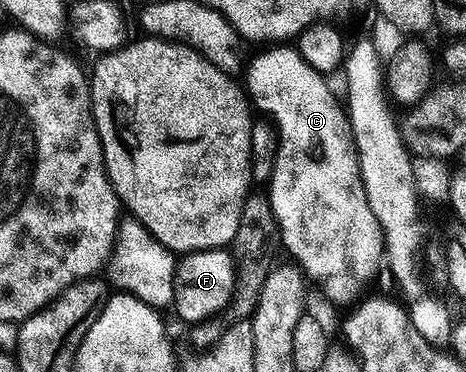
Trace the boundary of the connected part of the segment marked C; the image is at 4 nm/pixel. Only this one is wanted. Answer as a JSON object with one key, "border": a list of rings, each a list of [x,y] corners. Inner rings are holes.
{"border":[[[269,47],[266,49],[269,50],[267,50],[266,53],[259,54],[250,65],[248,62],[247,68],[243,73],[243,78],[245,77],[243,85],[247,90],[247,96],[251,102],[252,108],[254,110],[262,109],[262,111],[265,112],[262,114],[273,122],[277,130],[277,158],[275,159],[273,175],[267,182],[267,196],[273,208],[275,219],[277,220],[280,244],[281,241],[285,244],[286,251],[294,257],[290,258],[296,262],[301,272],[305,274],[306,278],[308,278],[312,284],[314,281],[314,283],[325,292],[327,300],[334,301],[337,305],[350,304],[349,306],[352,306],[354,302],[366,292],[364,289],[376,279],[377,272],[383,269],[383,262],[385,259],[385,236],[381,234],[381,224],[379,223],[379,219],[375,219],[375,211],[371,211],[371,203],[367,203],[367,195],[363,187],[361,168],[359,167],[359,159],[357,158],[357,149],[353,145],[353,134],[349,131],[349,114],[346,106],[342,104],[342,102],[340,105],[340,103],[337,102],[336,95],[329,90],[329,85],[325,82],[328,80],[326,80],[322,73],[315,71],[315,67],[311,67],[311,63],[307,63],[307,59],[303,59],[303,55],[299,55],[296,48]]]}

